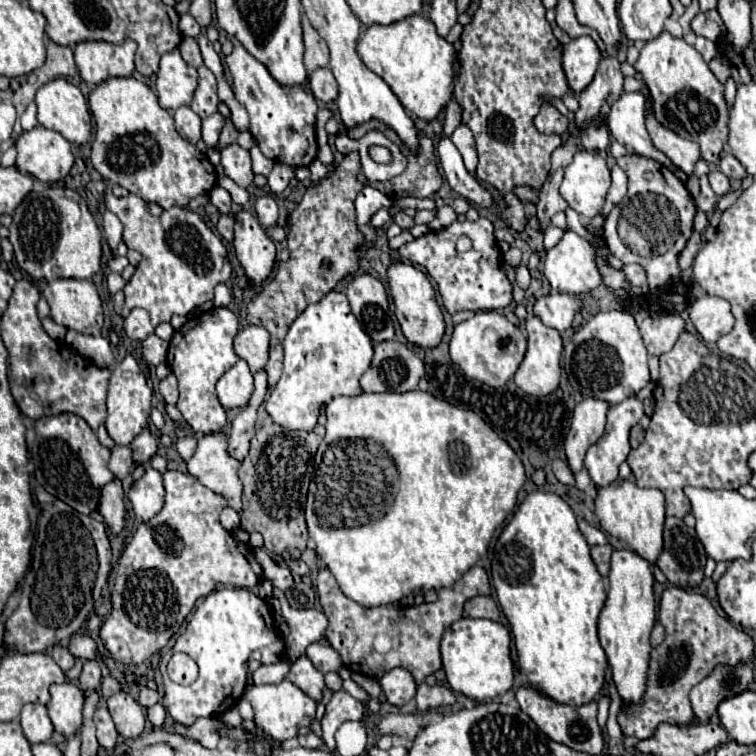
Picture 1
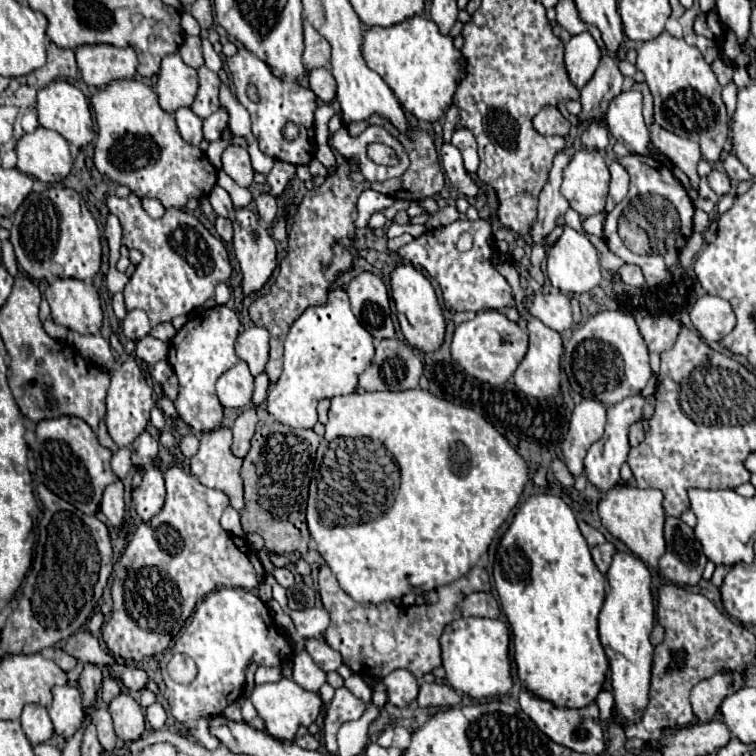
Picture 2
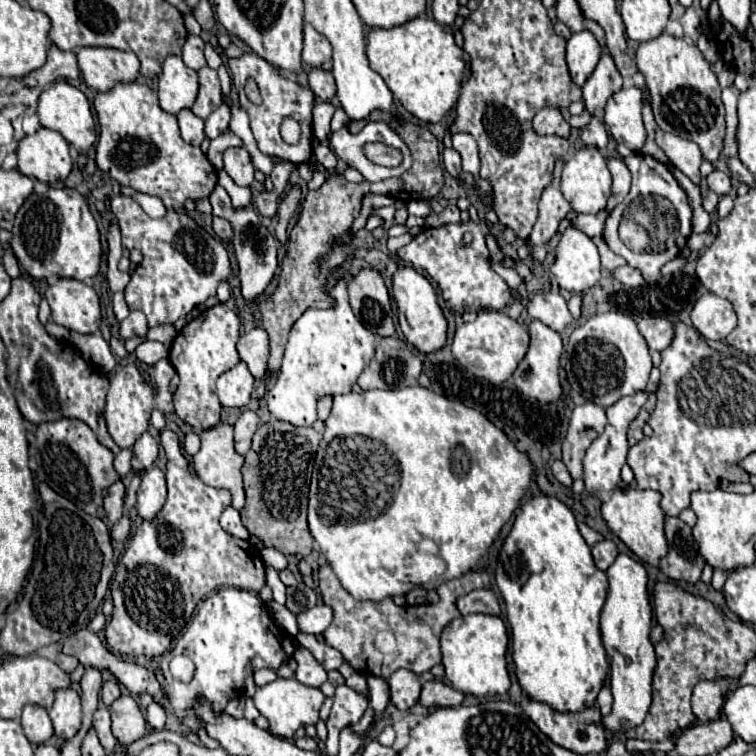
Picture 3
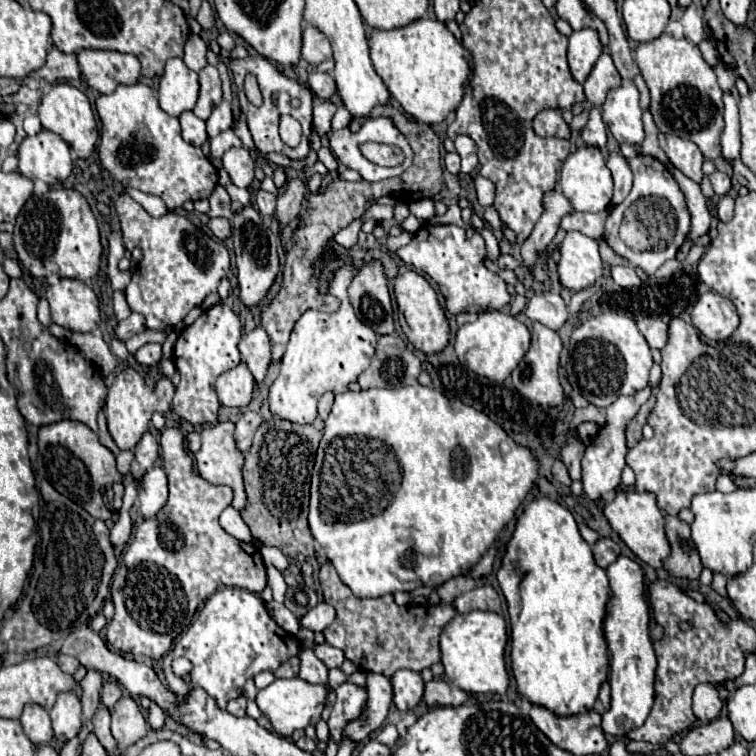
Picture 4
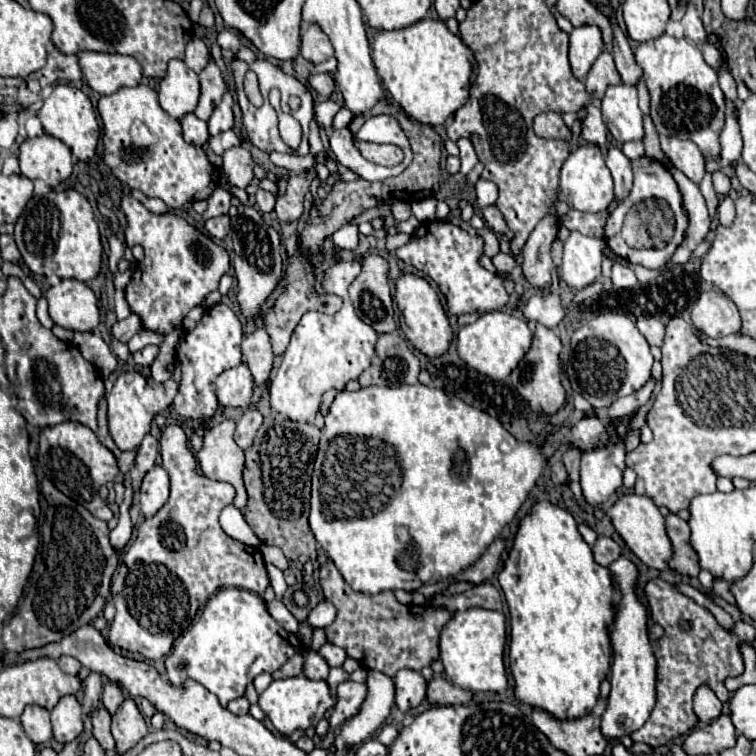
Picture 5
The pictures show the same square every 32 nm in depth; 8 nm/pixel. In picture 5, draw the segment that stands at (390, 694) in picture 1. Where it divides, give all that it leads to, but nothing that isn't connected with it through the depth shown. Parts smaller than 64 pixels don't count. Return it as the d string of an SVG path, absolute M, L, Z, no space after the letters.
M400 670L394 676L396 684L396 706L404 712L414 710L426 700L426 686L428 682L416 670Z

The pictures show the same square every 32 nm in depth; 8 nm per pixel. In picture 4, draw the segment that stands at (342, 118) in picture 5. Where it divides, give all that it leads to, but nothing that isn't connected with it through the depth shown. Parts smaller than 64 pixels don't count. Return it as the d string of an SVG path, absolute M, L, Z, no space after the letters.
M339 106L332 119L331 130L337 131L340 130L340 128L346 128L346 126L350 124L350 120L352 120L352 118L350 118L350 112L348 112L344 106Z

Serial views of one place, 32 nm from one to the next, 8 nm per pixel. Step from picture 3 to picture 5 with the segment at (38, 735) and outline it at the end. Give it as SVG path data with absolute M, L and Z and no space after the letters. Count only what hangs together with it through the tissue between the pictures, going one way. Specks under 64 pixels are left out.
M26 706L22 714L22 728L34 744L44 744L52 738L50 712L42 706Z

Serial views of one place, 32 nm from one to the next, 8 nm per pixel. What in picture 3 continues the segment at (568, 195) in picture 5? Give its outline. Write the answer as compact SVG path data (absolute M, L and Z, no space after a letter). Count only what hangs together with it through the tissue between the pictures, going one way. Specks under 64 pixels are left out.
M580 148L574 156L566 160L566 166L562 170L562 182L560 190L564 198L570 202L572 210L582 214L596 214L606 208L606 202L612 194L612 176L606 168L604 156L598 152L598 148Z

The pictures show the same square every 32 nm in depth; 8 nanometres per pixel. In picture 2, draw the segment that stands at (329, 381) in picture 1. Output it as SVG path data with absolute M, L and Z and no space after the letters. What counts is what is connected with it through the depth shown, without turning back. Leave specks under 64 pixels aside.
M336 288L328 294L324 306L310 306L290 328L284 342L284 368L274 386L270 386L268 412L292 428L312 428L318 420L316 404L322 398L352 394L358 376L374 358L374 336L358 322L350 310L348 294Z

